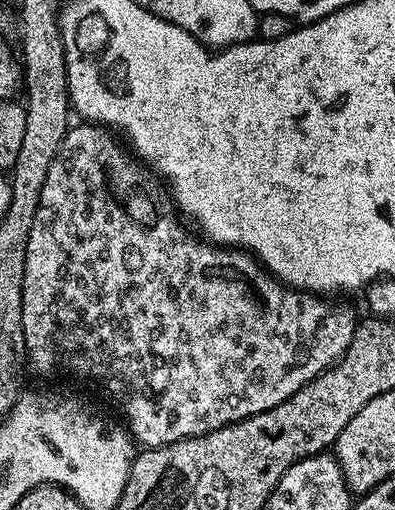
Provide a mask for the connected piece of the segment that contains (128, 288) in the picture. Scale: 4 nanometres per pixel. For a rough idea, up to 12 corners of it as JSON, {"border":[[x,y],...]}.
{"border":[[74,124],[24,260],[28,362],[139,447],[288,400],[356,317],[182,227]]}

